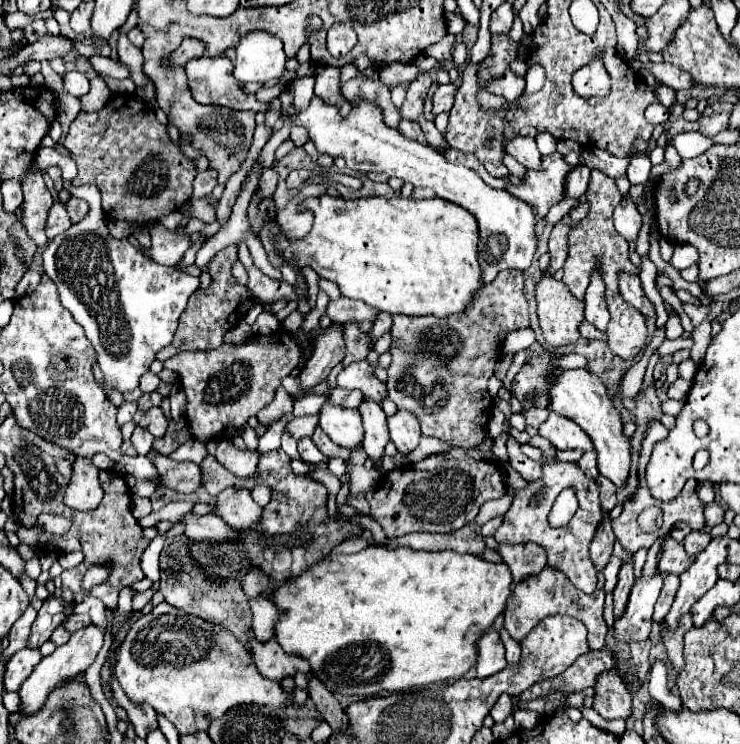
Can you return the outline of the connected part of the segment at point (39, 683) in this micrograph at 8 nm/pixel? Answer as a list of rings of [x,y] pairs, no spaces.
[[[90,624],[90,626],[86,626],[86,628],[78,630],[78,632],[74,632],[74,634],[70,636],[70,640],[68,640],[64,646],[56,648],[54,654],[42,658],[42,662],[36,666],[36,670],[28,676],[28,680],[26,680],[26,682],[22,684],[22,688],[20,688],[20,698],[22,698],[22,708],[20,708],[20,712],[26,714],[26,716],[38,712],[38,710],[44,706],[48,694],[58,686],[58,682],[62,682],[62,680],[68,678],[68,676],[76,676],[76,674],[80,674],[80,672],[86,672],[88,666],[96,660],[100,648],[102,648],[102,640],[104,640],[104,630],[102,630],[100,626]]]

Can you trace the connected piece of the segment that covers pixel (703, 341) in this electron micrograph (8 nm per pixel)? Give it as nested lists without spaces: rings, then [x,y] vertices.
[[[702,322],[698,328],[694,328],[694,346],[690,350],[690,358],[700,366],[704,360],[708,344],[710,344],[710,322]]]

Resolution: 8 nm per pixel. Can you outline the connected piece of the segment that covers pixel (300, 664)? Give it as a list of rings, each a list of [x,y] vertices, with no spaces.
[[[250,632],[250,644],[254,650],[256,668],[264,678],[282,682],[286,676],[294,676],[296,672],[304,672],[304,674],[310,672],[310,664],[304,658],[288,656],[274,638],[266,644],[260,644],[254,638],[254,632]]]

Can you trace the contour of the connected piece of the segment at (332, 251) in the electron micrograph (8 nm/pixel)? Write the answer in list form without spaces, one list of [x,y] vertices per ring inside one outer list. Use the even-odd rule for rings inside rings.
[[[322,194],[318,198],[306,198],[302,200],[300,212],[308,210],[314,214],[314,224],[312,224],[312,230],[304,236],[304,238],[286,238],[282,232],[274,238],[274,246],[276,250],[282,254],[282,258],[286,260],[288,266],[296,266],[296,268],[306,268],[310,266],[320,278],[324,280],[332,280],[338,284],[342,296],[346,298],[356,298],[356,300],[364,300],[366,304],[382,310],[382,312],[390,312],[390,314],[406,314],[406,316],[424,316],[424,314],[432,314],[432,316],[450,316],[454,312],[464,312],[466,304],[472,300],[474,292],[478,288],[482,288],[482,282],[480,282],[480,266],[478,266],[478,224],[474,220],[474,216],[452,204],[452,202],[446,202],[442,198],[430,198],[430,200],[412,200],[412,198],[400,198],[400,196],[394,196],[394,198],[356,198],[356,200],[344,200],[340,196],[328,196],[328,194]]]

